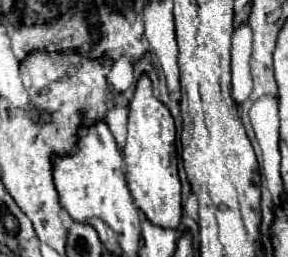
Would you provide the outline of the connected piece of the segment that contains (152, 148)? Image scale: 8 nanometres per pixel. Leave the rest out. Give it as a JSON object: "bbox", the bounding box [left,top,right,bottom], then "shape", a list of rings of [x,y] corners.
{"bbox":[124,75,182,229],"shape":[[[146,75],[140,77],[128,109],[128,141],[124,147],[124,175],[128,181],[128,189],[136,207],[152,225],[176,229],[182,219],[182,203],[174,119],[170,111],[154,97],[150,79]]]}

